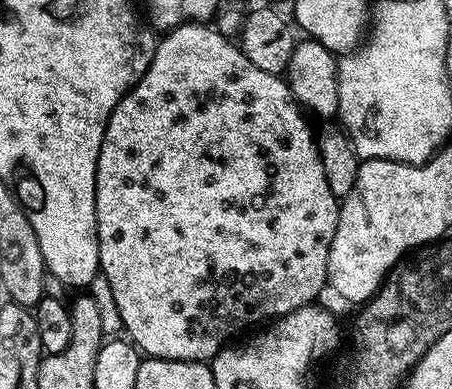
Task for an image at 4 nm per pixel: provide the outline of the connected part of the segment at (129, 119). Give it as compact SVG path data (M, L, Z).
M190 21L179 25L176 29L167 30L157 40L154 59L150 63L146 75L142 75L140 82L120 100L118 107L114 107L114 111L110 115L108 126L104 128L104 138L102 139L102 147L98 155L98 167L96 168L96 234L98 235L98 251L100 252L100 273L110 283L111 294L114 295L114 301L117 303L118 314L121 316L123 332L126 334L127 340L131 341L145 358L157 357L158 359L170 359L171 361L211 362L212 358L224 348L225 344L235 338L232 336L239 331L240 321L265 320L264 322L267 322L269 319L285 317L290 311L298 311L298 307L306 307L313 304L319 298L316 296L323 289L326 289L328 285L330 243L334 239L340 207L338 199L330 191L330 183L326 183L326 171L322 171L318 137L314 129L312 133L307 120L309 121L309 118L301 105L296 102L296 96L293 95L287 80L283 76L254 67L254 63L250 63L250 59L246 59L246 55L241 51L239 44L235 40L224 36L218 28L213 27L211 24Z

